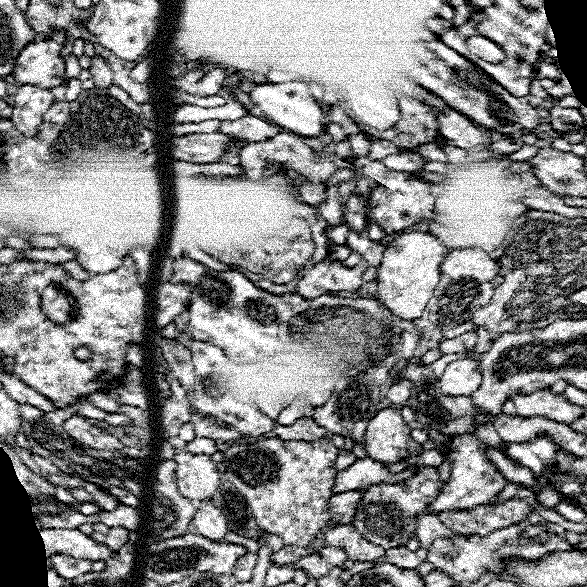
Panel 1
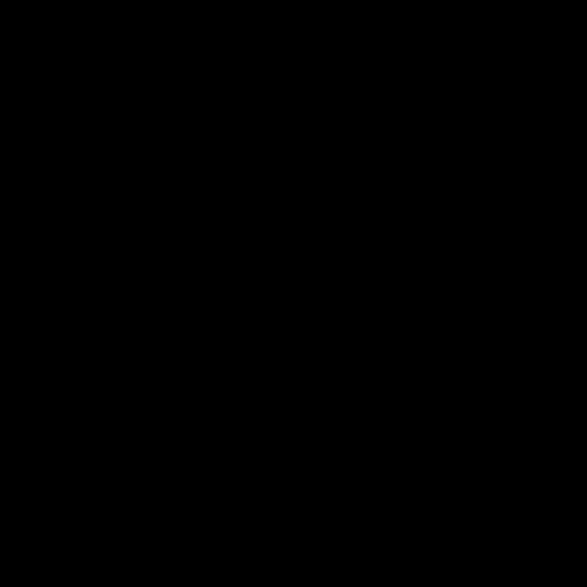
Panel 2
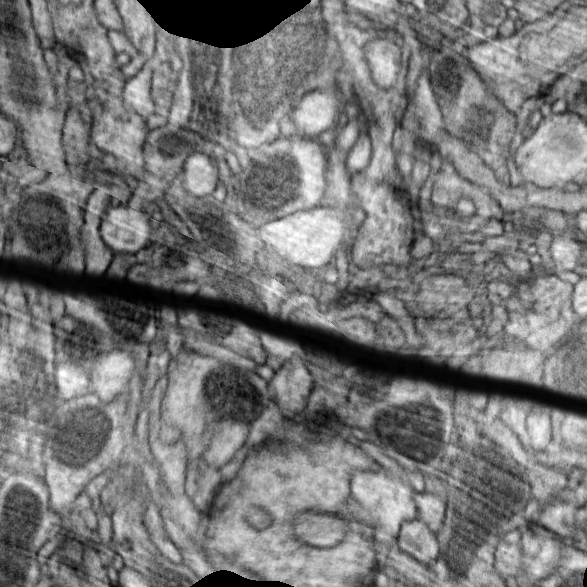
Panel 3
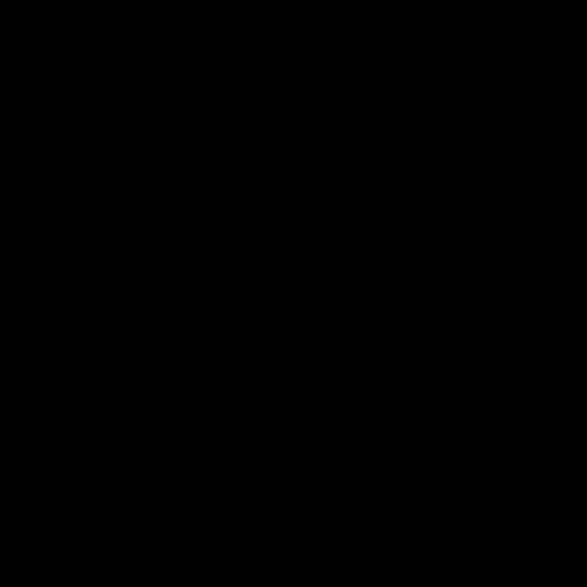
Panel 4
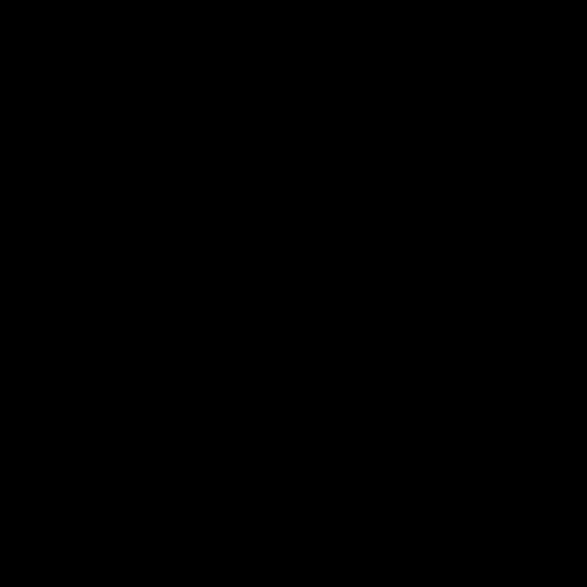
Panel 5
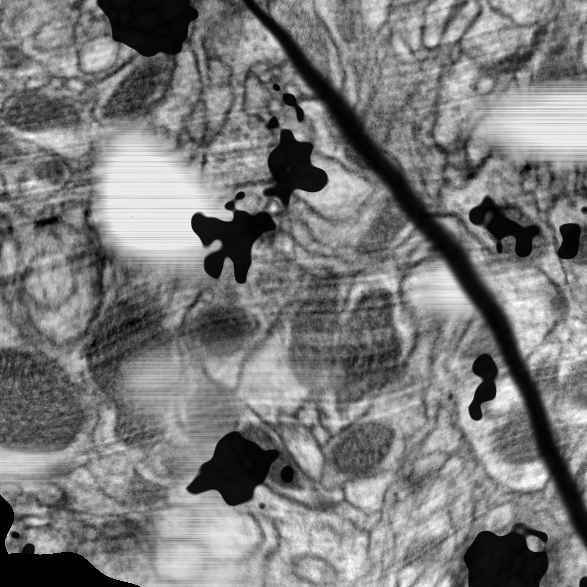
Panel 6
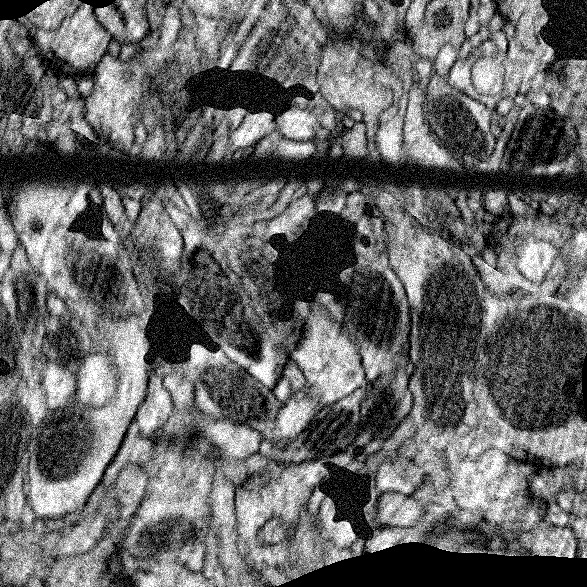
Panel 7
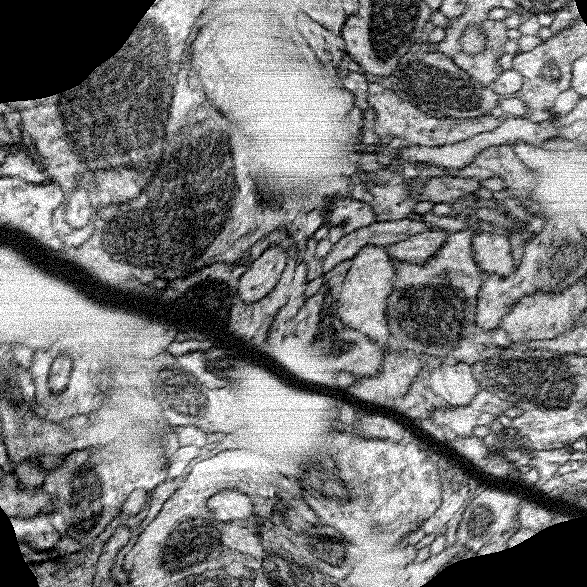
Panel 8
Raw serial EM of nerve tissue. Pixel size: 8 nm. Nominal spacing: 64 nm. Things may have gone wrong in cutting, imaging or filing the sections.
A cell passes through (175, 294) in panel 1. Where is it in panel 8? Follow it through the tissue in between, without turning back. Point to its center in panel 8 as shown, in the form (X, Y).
(151, 341)

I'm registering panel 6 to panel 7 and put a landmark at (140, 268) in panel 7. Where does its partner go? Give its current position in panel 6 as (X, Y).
(460, 315)

